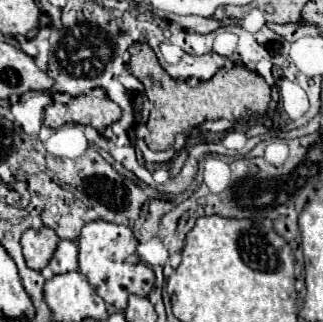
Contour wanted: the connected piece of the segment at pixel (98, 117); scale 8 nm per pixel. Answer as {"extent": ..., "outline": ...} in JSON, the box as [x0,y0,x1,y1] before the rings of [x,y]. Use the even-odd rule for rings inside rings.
{"extent":[45,93,121,129],"outline":[[[91,93],[73,97],[67,105],[53,103],[45,109],[45,125],[61,127],[65,123],[91,125],[95,129],[105,129],[121,119],[121,109],[109,97],[95,97]]]}

